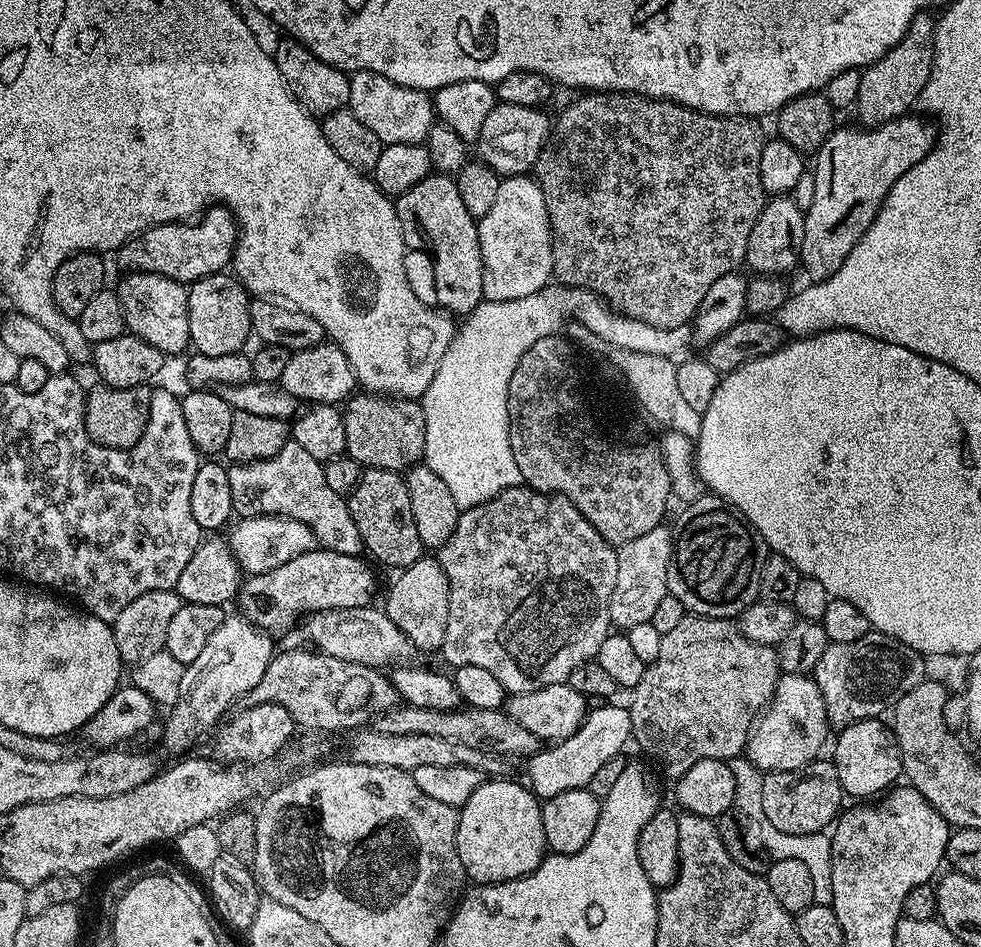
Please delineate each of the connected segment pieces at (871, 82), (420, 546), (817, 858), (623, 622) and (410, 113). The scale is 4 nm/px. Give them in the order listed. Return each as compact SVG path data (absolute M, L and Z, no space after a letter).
M919 12L914 22L910 22L904 37L885 56L861 71L862 82L858 86L858 98L854 105L861 125L877 128L880 124L897 120L899 116L909 115L917 107L922 90L930 78L934 58L932 47L936 20L930 17L928 12Z
M364 468L346 499L350 518L354 518L354 526L358 526L358 534L373 561L381 560L393 570L399 570L410 567L425 555L424 543L422 538L418 538L418 530L414 526L414 513L410 511L410 490L401 473Z
M741 754L731 760L732 773L734 774L734 786L736 787L735 807L754 822L763 826L764 846L772 860L782 858L798 858L798 862L806 865L810 870L810 878L814 878L814 898L817 904L831 905L832 902L832 841L824 832L814 834L782 834L775 826L770 826L766 814L762 814L762 782L765 773L753 766L747 755Z
M661 526L619 545L616 553L618 582L614 582L614 594L610 594L608 607L608 618L613 629L627 630L651 621L658 602L668 595L668 567L672 561L673 539L673 529Z
M354 72L349 75L350 98L348 109L374 134L378 134L381 144L424 144L434 123L432 96L429 93L398 86L382 74L373 72Z

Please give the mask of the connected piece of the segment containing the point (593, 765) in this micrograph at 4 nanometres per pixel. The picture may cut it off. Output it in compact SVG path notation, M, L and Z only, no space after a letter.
M604 702L593 707L588 719L578 726L574 734L570 734L570 738L541 747L527 761L527 783L541 801L554 798L554 794L566 794L566 790L587 788L590 778L594 778L594 774L598 774L606 762L625 751L623 748L632 740L632 719L627 707L619 708L612 703L616 702Z

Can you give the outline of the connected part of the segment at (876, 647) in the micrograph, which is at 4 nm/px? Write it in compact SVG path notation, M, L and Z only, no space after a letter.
M869 630L858 642L829 643L814 673L826 702L829 725L839 730L859 720L883 717L904 692L914 690L925 680L924 664L925 657L913 648L875 630Z

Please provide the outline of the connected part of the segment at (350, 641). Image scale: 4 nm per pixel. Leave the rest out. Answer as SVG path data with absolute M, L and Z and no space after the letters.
M365 606L362 608L339 608L338 610L322 610L313 612L303 621L302 629L308 635L307 643L317 652L324 652L334 658L342 658L342 662L358 662L362 666L371 668L387 669L389 666L399 665L408 655L414 652L411 642L390 622L390 618L379 607Z

